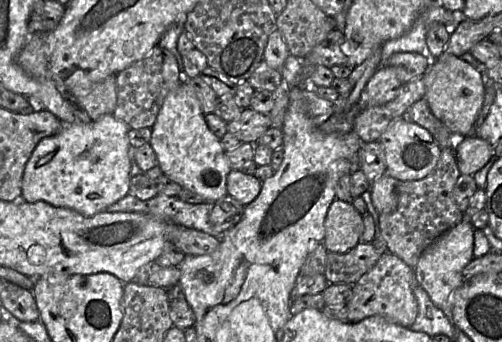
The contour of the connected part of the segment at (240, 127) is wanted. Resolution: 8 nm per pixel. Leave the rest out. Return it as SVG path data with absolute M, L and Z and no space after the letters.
M244 108L238 119L227 123L227 131L241 142L256 144L261 135L271 126L268 115Z

